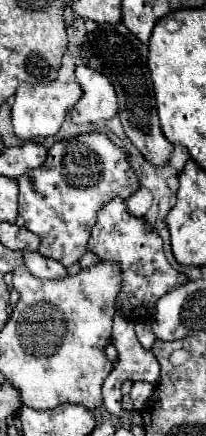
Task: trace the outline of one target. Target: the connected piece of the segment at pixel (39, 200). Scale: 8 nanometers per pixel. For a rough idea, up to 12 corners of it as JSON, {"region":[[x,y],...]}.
{"region":[[103,133],[57,141],[19,183],[39,253],[77,263],[97,211],[131,197]]}

